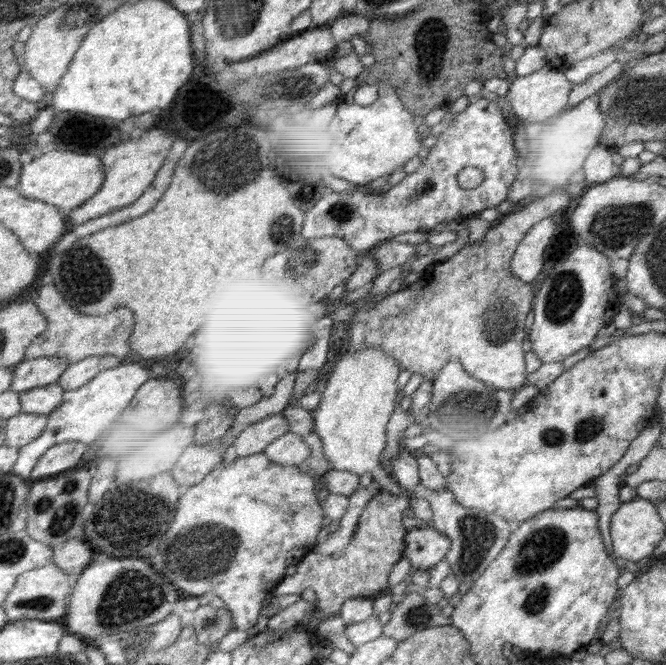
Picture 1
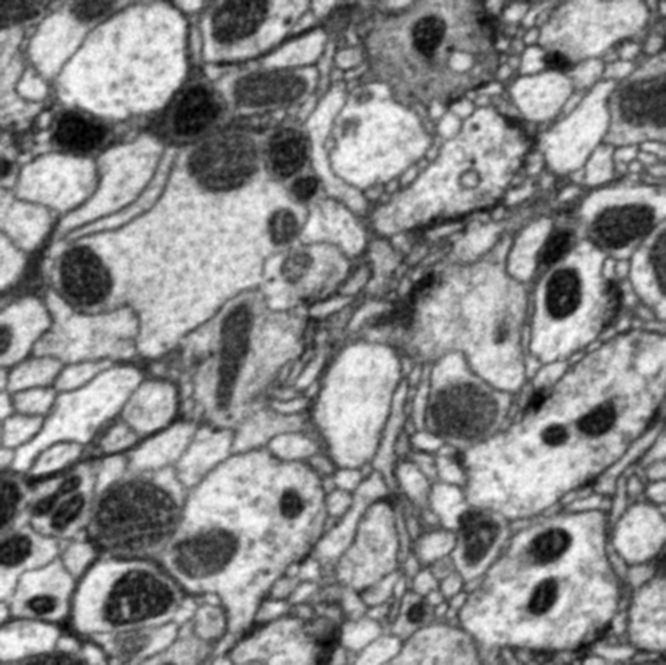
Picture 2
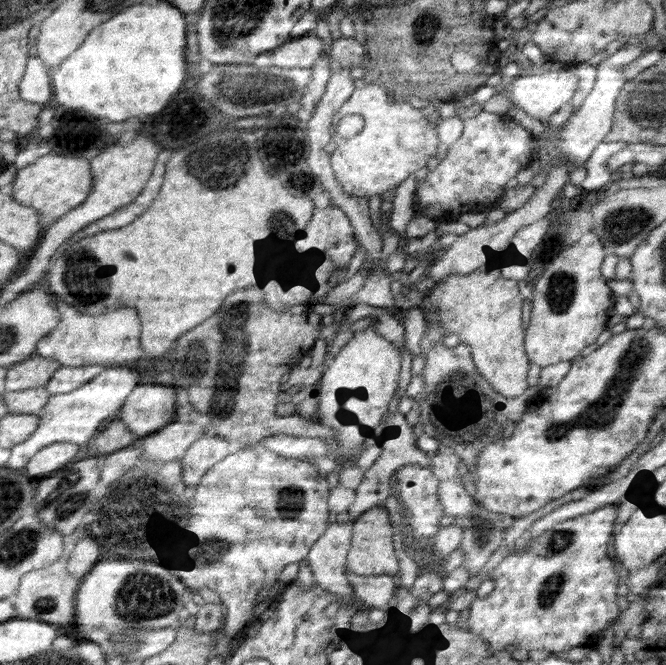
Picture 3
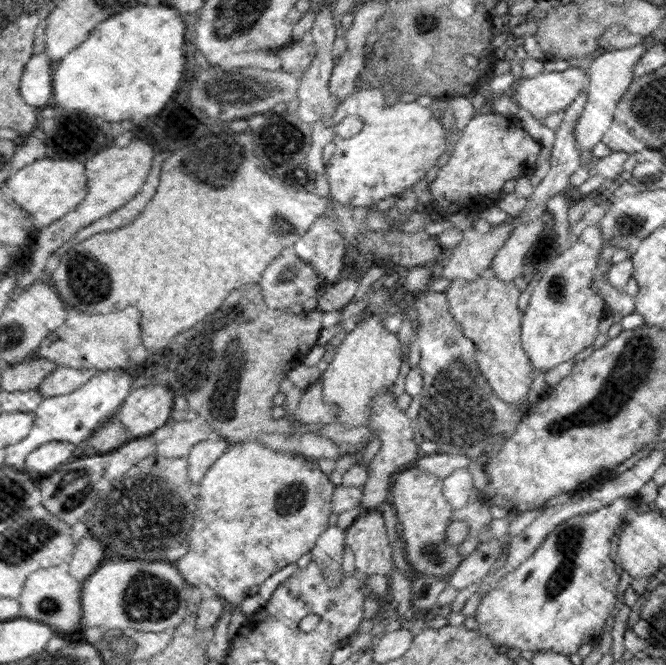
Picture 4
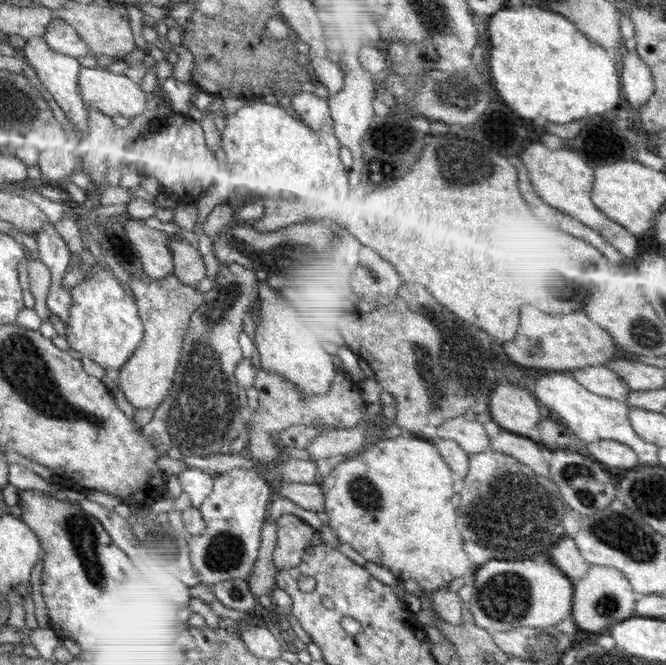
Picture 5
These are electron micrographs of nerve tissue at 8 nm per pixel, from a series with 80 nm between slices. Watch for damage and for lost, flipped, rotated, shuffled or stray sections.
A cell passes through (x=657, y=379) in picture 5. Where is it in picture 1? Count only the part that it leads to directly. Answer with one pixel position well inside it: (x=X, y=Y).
(x=29, y=374)

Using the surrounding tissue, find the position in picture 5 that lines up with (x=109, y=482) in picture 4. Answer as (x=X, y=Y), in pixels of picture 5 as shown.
(x=549, y=480)

